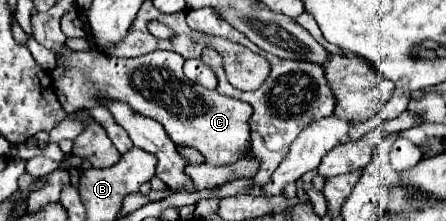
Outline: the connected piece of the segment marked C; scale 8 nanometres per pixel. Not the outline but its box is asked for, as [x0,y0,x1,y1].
[52,45,252,165]

